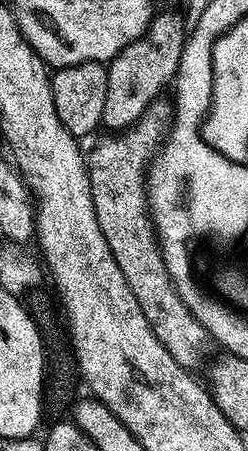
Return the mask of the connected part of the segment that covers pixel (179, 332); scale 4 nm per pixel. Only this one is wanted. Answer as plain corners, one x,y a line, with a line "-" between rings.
152,108
139,121
124,132
107,136
104,142
99,142
86,155
87,175
91,178
91,195
93,208
97,216
97,224
101,224
101,232
113,252
113,260
117,260
117,268
125,272
125,284
133,291
141,312
145,312
145,320
149,320
149,328
153,328
153,336
165,344
165,352
181,364
181,368
199,372
203,366
203,357
207,354
209,339
207,329
189,312
189,308
181,300
181,296
171,283
169,272
165,268
163,249
159,246
159,235
155,233
155,223
149,209
149,167
156,161
161,147
169,134
169,122
158,114
158,109

